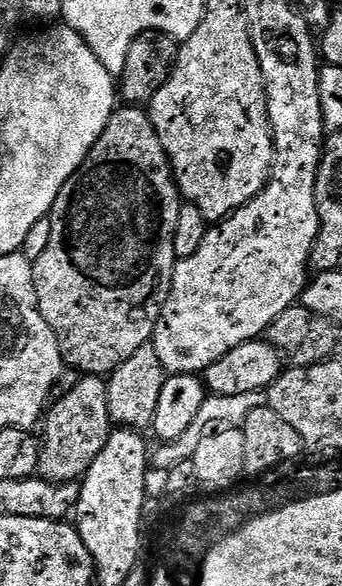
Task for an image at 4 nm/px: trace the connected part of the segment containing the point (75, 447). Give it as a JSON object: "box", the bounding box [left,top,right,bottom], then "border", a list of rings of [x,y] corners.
{"box":[39,376,114,482],"border":[[[84,376],[78,384],[74,384],[71,392],[66,392],[62,400],[52,402],[47,407],[42,418],[42,445],[40,448],[39,477],[47,482],[75,482],[84,477],[84,474],[97,459],[102,448],[106,446],[108,435],[114,429],[114,423],[110,416],[110,404],[108,403],[108,383],[100,376]]]}

